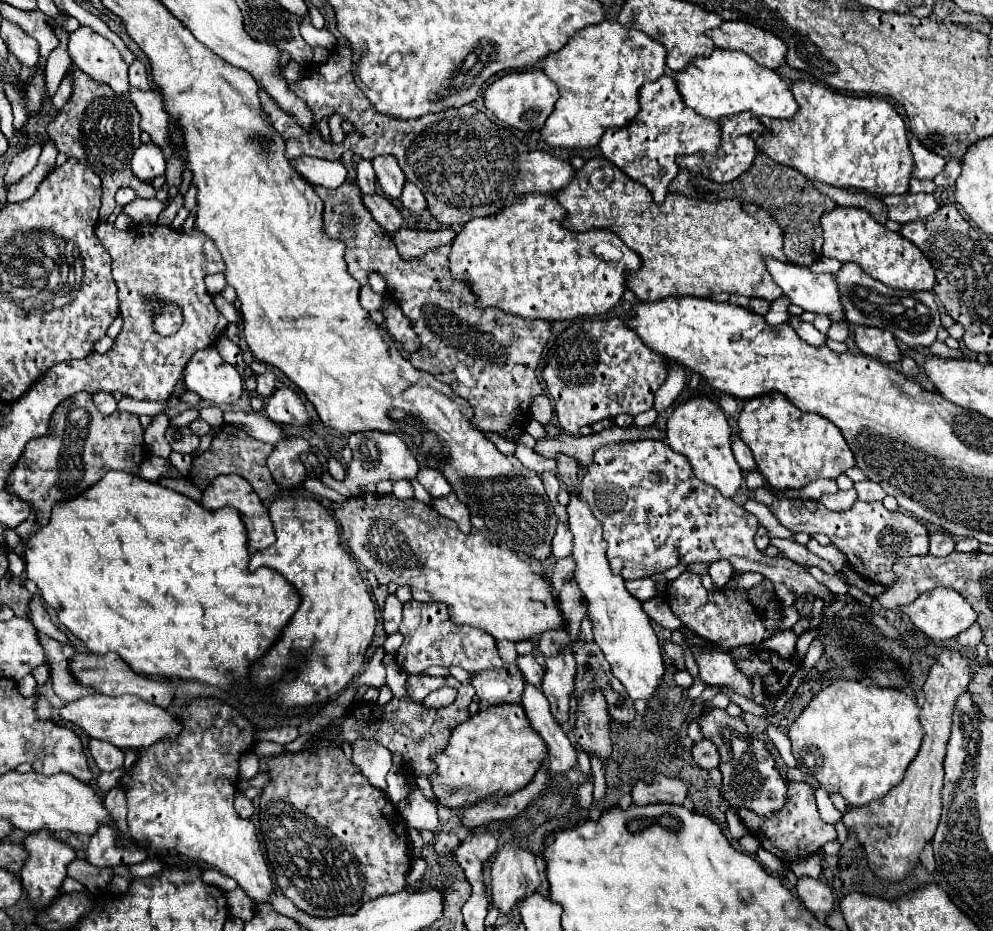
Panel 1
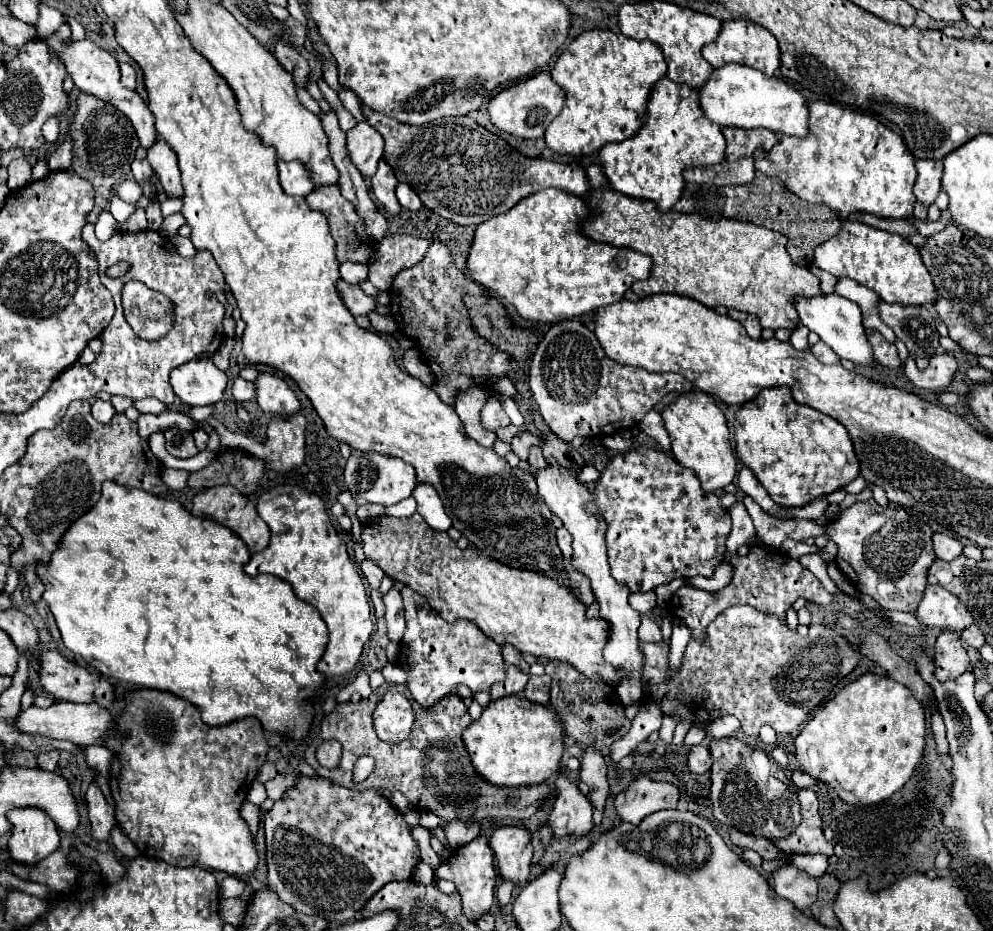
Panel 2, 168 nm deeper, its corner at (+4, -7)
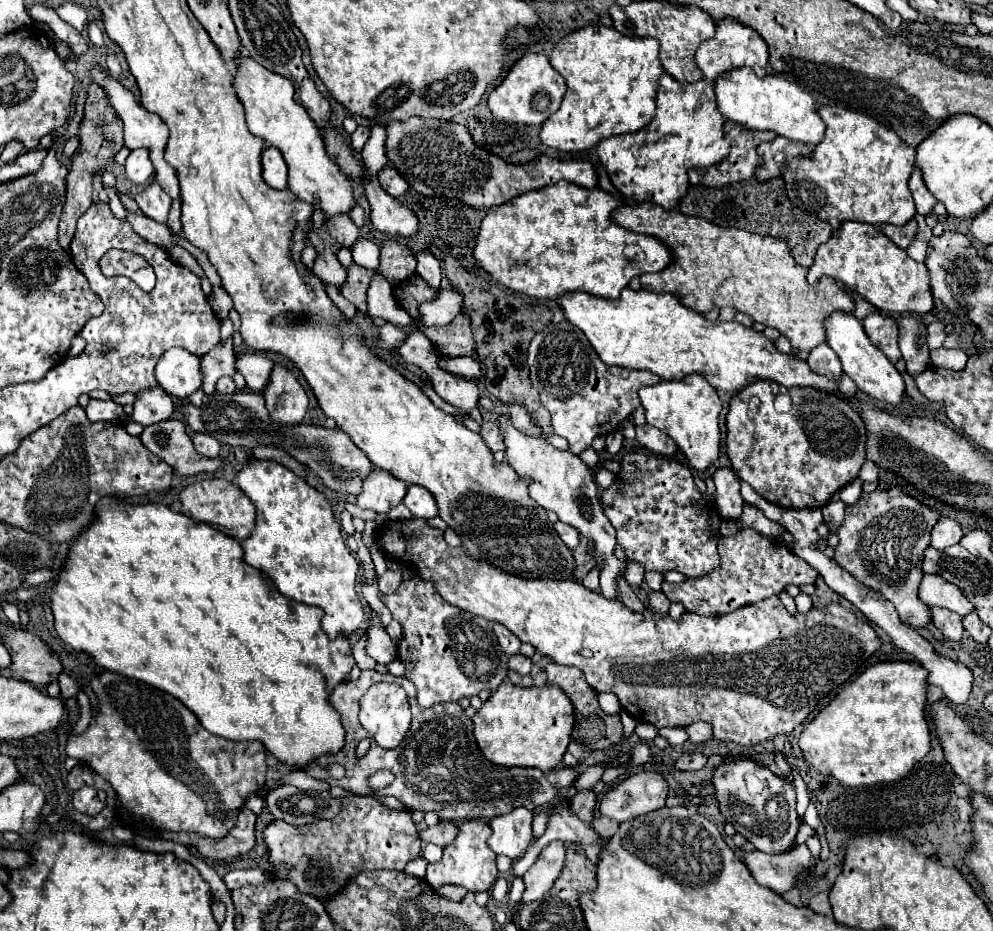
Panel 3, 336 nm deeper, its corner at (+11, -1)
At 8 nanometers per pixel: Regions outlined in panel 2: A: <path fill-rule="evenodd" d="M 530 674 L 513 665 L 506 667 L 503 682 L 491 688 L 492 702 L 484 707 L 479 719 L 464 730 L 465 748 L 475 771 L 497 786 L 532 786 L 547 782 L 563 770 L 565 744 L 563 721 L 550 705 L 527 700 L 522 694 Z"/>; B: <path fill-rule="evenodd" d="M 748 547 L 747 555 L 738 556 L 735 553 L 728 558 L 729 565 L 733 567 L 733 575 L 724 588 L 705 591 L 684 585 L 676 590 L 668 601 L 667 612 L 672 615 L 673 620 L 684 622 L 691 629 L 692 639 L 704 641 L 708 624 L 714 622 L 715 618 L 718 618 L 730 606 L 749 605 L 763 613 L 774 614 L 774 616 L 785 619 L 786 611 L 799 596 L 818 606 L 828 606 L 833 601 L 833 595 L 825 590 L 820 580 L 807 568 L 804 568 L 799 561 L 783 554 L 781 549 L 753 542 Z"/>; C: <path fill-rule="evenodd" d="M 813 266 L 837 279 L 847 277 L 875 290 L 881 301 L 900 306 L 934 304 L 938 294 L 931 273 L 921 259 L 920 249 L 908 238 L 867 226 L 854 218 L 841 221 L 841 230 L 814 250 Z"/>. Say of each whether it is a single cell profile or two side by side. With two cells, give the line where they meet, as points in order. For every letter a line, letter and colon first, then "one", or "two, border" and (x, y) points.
A: two, border (521, 694), (512, 693), (492, 700)
B: one
C: one

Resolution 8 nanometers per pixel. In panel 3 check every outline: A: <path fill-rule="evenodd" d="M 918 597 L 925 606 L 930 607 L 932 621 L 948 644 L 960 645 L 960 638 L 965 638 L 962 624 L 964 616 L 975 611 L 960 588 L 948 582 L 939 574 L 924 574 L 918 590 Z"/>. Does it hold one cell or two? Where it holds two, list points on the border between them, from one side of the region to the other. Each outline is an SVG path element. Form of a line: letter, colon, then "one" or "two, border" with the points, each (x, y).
A: two, border (930, 608), (934, 606), (946, 607), (962, 617)

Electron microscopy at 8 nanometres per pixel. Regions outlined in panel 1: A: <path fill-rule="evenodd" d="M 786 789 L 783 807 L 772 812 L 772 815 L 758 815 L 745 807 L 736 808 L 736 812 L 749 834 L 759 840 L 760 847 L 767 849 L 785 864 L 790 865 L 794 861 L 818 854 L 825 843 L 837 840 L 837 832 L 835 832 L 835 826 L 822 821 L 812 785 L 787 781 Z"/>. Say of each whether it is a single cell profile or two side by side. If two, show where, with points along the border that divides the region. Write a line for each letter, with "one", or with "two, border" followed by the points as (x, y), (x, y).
A: one

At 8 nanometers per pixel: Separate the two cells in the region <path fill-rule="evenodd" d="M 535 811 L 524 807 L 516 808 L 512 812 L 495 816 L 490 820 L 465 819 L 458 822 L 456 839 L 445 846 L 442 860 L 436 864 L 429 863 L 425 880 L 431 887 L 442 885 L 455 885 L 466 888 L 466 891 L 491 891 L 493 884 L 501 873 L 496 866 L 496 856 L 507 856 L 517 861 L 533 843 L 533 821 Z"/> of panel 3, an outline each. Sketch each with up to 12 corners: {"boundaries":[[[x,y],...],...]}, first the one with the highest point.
{"boundaries":[[[535,811],[488,820],[494,854],[517,861],[533,843]],[[488,820],[458,822],[442,860],[429,863],[431,887],[491,891],[501,873],[488,846]]]}

